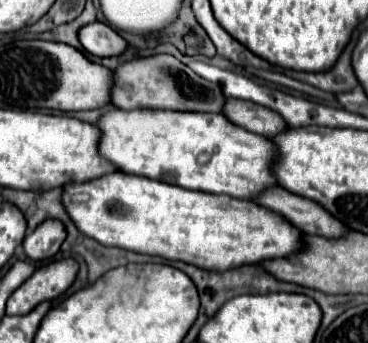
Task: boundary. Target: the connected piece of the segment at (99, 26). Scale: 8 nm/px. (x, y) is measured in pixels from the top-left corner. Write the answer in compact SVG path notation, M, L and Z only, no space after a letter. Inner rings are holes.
M89 23L79 31L81 45L97 57L117 57L127 49L127 41L107 23Z

